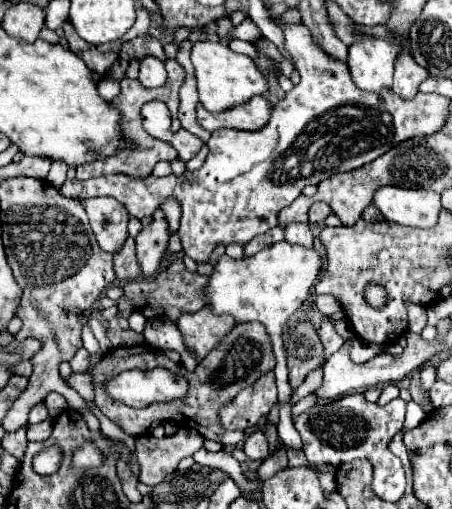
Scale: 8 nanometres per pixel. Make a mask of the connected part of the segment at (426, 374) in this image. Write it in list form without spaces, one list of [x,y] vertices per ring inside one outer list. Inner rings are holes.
[[[429,364],[427,368],[421,368],[421,380],[419,380],[421,390],[429,392],[429,388],[433,386],[433,382],[435,382],[435,370],[433,370],[433,364]]]

